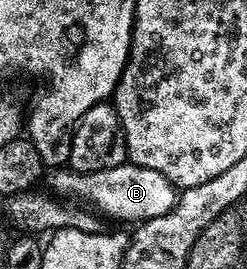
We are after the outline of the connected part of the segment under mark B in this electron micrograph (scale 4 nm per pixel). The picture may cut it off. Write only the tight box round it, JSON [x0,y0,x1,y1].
[49,163,177,221]

